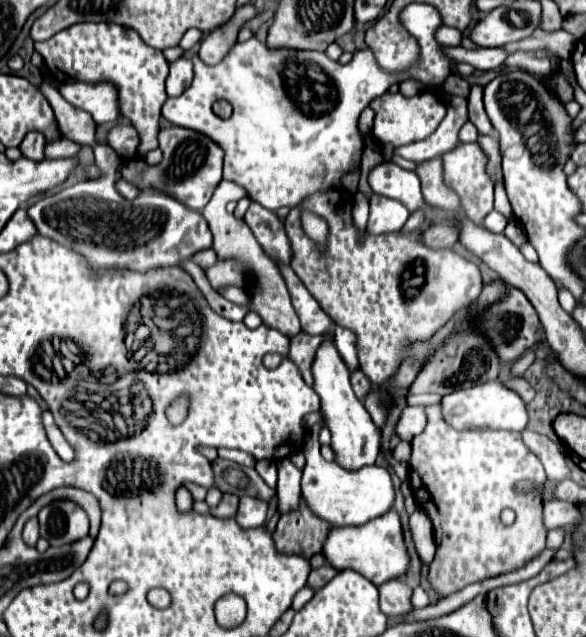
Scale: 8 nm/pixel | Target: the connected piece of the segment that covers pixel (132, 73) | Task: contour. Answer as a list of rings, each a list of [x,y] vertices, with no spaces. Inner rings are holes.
[[[81,22],[65,28],[63,32],[57,32],[45,42],[39,42],[37,52],[43,56],[49,74],[61,84],[99,80],[113,82],[119,90],[121,112],[131,120],[141,138],[137,156],[145,158],[149,150],[157,148],[161,106],[167,100],[165,78],[169,70],[169,62],[165,60],[161,50],[143,44],[141,36],[131,28],[107,22]]]

